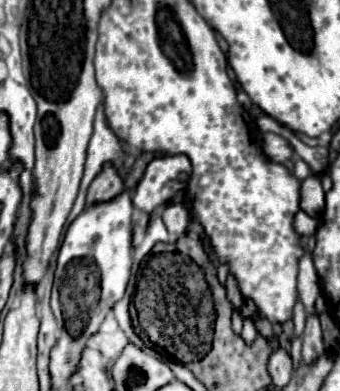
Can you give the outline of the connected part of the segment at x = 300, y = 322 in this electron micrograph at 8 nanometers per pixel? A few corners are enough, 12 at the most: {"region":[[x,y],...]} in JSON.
{"region":[[301,299],[293,309],[295,335],[301,337],[305,325],[305,307]]}

